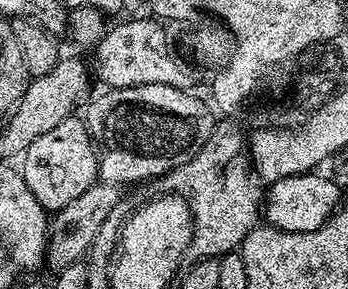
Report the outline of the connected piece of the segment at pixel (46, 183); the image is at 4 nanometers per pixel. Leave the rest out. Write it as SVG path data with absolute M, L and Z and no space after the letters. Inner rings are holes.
M82 118L63 119L61 125L41 133L21 156L21 174L29 193L37 197L44 211L54 213L76 200L99 179L99 156L91 132Z

